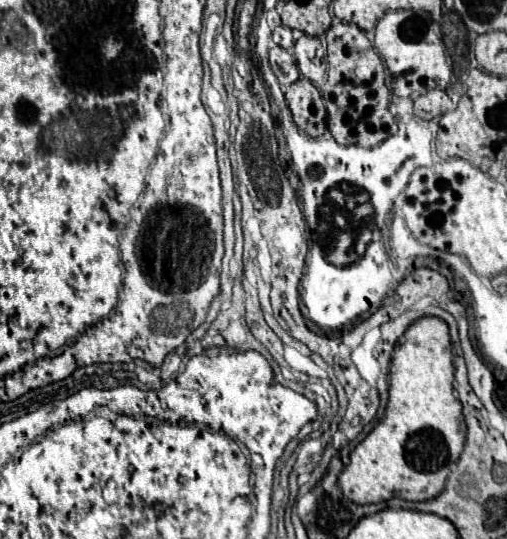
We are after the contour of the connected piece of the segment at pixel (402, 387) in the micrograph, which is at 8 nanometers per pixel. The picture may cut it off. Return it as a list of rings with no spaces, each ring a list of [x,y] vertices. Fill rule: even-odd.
[[[423,316],[405,330],[395,348],[397,350],[393,354],[389,372],[387,412],[383,420],[369,432],[369,436],[351,452],[351,462],[339,474],[339,486],[345,498],[357,504],[377,504],[393,496],[411,502],[425,502],[439,496],[451,466],[459,460],[465,446],[467,426],[461,412],[461,402],[453,396],[455,368],[447,322],[437,316]]]

